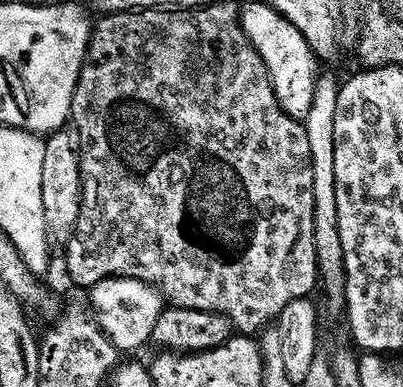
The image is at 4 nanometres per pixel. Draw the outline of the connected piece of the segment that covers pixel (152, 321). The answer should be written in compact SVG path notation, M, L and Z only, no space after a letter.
M117 276L114 280L102 280L90 289L89 296L89 307L99 321L99 327L120 353L135 352L151 344L153 326L157 326L157 318L165 310L165 301L158 288L140 280Z

